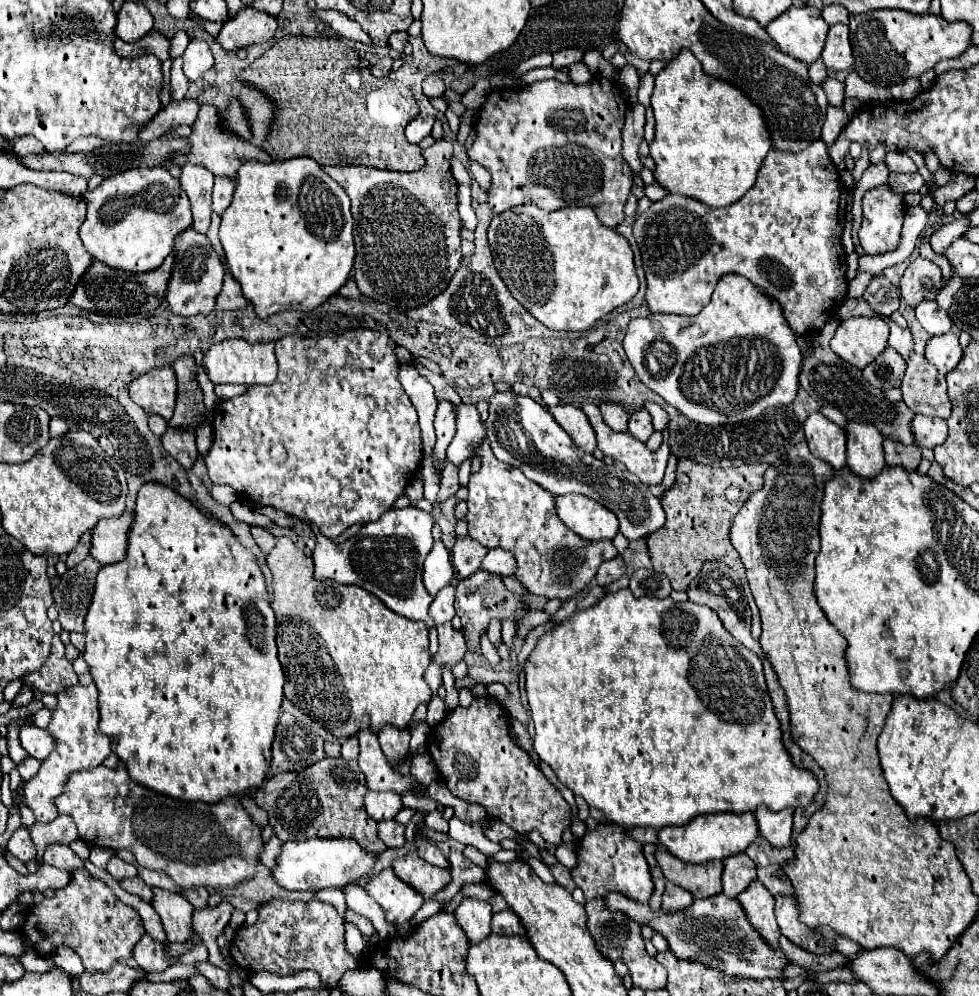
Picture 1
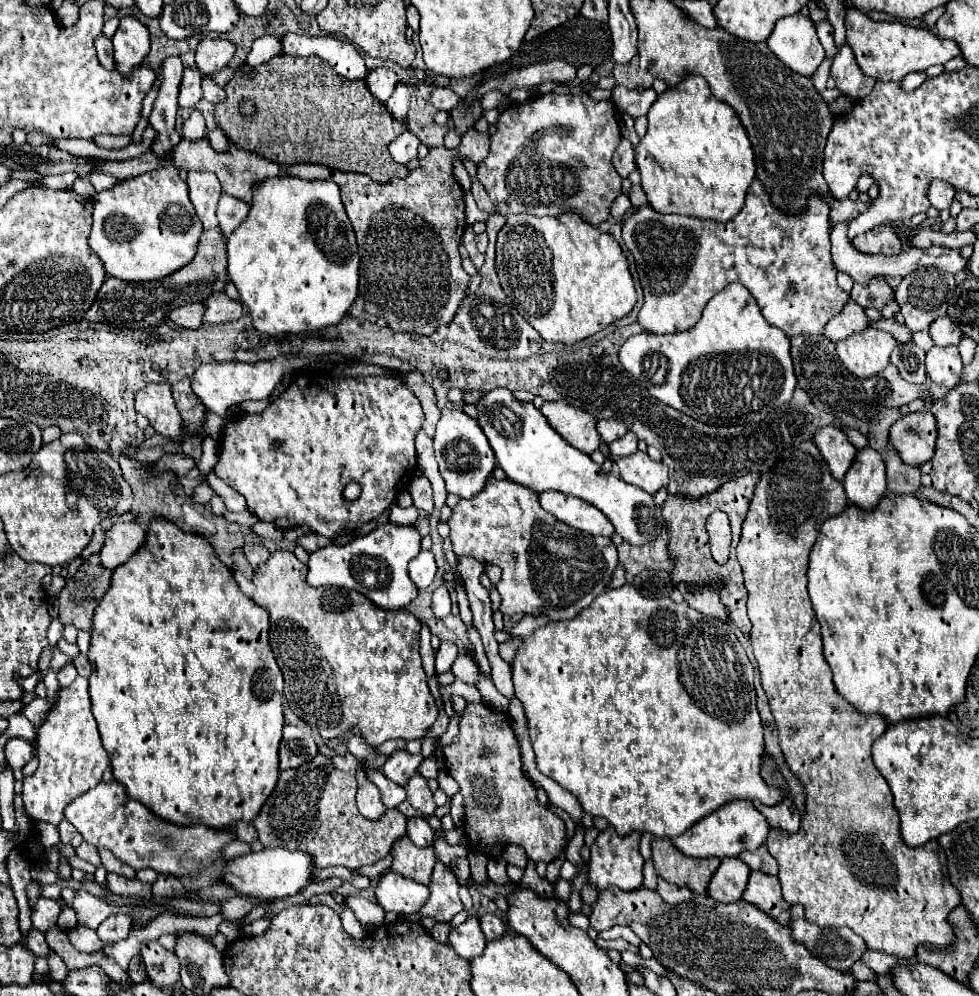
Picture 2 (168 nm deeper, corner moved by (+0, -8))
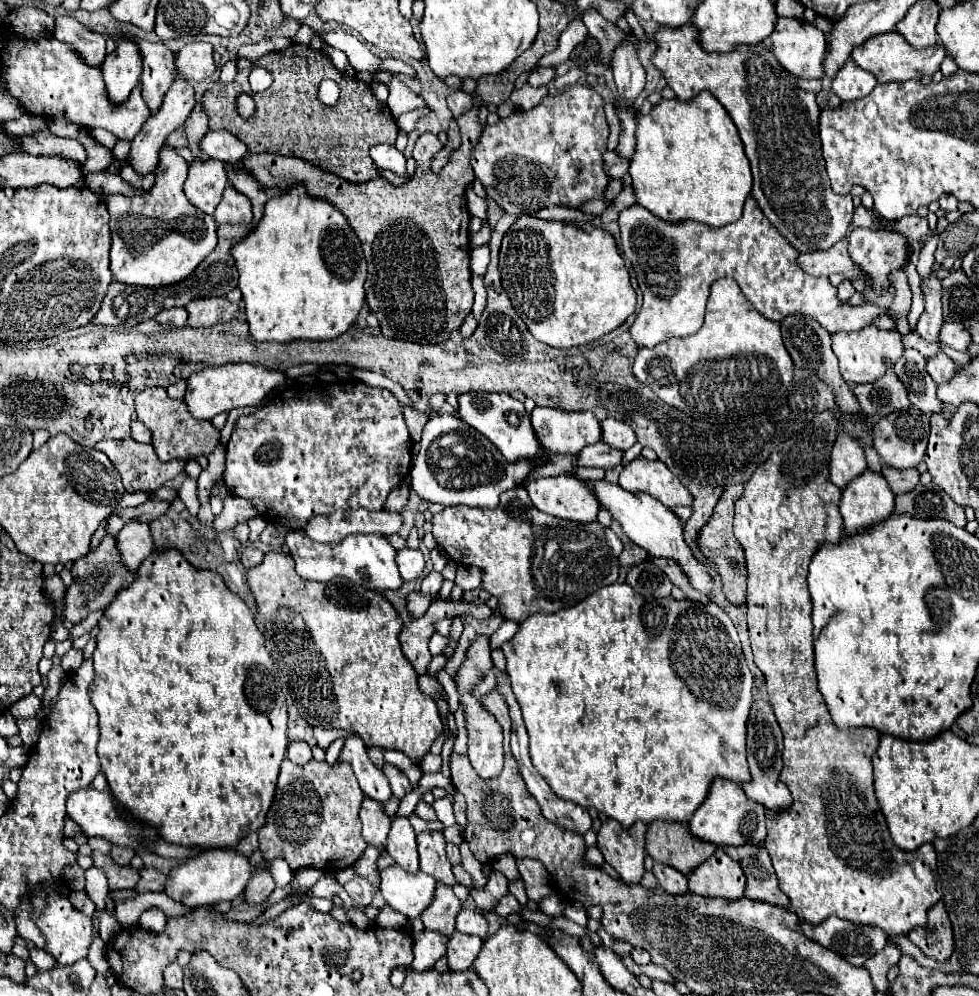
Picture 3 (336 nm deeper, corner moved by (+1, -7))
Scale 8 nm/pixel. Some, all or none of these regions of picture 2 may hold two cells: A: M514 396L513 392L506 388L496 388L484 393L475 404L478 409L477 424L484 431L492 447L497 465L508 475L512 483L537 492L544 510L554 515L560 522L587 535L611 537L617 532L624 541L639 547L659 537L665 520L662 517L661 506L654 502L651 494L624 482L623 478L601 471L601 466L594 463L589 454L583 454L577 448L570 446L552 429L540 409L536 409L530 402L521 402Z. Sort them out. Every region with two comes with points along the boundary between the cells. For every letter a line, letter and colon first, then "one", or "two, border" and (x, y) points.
A: two, border (538, 494), (548, 489), (585, 499), (605, 515), (615, 531)

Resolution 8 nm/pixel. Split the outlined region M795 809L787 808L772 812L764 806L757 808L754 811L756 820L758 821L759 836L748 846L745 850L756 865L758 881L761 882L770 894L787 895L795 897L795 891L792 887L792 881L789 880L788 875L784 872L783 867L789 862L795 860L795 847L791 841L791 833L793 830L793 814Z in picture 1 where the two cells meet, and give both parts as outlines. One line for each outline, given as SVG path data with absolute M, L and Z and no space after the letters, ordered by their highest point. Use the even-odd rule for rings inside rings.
M764 806L754 811L758 821L759 835L774 848L785 848L793 844L791 833L793 830L793 814L795 809L787 808L772 812Z
M759 835L745 853L756 865L757 880L768 889L770 894L775 897L776 895L795 897L792 881L783 870L784 865L795 860L794 844L782 849L774 848Z

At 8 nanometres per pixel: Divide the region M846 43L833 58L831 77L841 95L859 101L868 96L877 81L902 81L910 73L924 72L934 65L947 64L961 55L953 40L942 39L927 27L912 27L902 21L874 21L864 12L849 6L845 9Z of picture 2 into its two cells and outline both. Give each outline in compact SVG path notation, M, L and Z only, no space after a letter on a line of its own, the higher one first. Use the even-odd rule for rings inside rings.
M849 6L845 9L846 43L865 76L879 81L902 81L910 73L924 72L934 65L947 64L961 55L953 40L942 39L927 27L912 27L902 21L874 21L864 12Z
M847 43L838 49L838 53L833 58L831 77L834 78L835 88L841 92L841 95L853 98L853 101L859 101L868 96L877 83L877 80L861 72L852 49Z

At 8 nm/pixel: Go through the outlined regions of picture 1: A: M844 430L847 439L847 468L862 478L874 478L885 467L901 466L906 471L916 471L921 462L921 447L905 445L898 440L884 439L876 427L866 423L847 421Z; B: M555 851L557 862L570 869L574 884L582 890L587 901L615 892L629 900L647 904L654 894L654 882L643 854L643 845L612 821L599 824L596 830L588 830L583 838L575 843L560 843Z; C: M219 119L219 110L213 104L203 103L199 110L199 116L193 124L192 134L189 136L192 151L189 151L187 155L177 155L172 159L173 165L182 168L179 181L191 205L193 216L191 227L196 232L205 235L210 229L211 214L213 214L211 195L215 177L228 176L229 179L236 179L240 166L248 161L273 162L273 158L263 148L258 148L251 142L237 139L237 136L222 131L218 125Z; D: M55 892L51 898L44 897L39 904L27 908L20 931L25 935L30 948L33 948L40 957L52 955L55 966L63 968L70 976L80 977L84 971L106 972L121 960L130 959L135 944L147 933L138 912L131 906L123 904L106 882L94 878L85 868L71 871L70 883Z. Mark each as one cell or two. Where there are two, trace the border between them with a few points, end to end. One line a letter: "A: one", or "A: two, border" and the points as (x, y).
A: two, border (885, 439), (882, 442), (882, 449), (887, 466)
B: two, border (577, 841), (575, 849), (576, 861), (571, 869)
C: two, border (180, 166), (186, 163), (203, 165), (215, 176)
D: two, border (52, 955), (58, 947), (66, 946), (80, 958), (85, 970)

